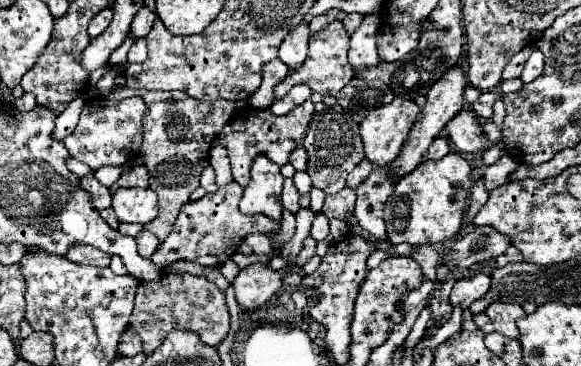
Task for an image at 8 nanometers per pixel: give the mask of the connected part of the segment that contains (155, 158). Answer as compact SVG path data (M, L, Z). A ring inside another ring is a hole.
M108 67L106 73L98 79L96 89L106 99L126 99L126 97L142 97L146 101L144 123L144 141L140 147L140 155L150 171L150 189L158 193L158 217L146 225L160 241L168 237L176 215L184 203L188 203L190 193L200 185L200 173L208 163L210 147L216 135L222 131L224 123L232 117L234 101L200 101L184 95L184 91L132 91L124 83L124 75L116 67Z

